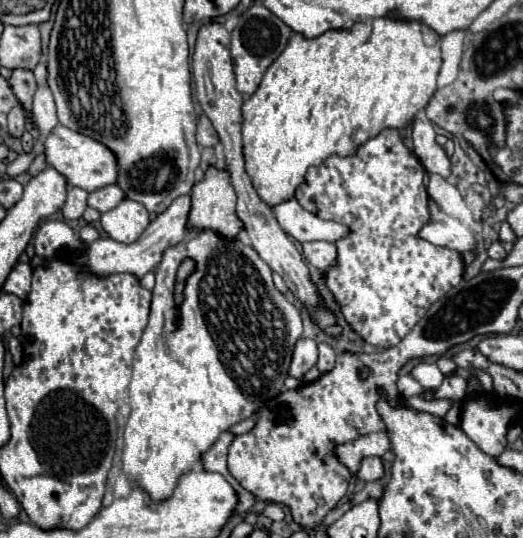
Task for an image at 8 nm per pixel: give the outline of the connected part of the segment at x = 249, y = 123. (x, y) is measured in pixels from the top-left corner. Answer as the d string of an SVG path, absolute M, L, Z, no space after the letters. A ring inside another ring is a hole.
M381 17L355 21L351 27L329 29L319 37L307 39L293 33L285 51L265 71L259 89L243 103L243 155L245 169L267 205L291 199L293 191L305 181L305 171L323 163L329 155L351 155L357 147L375 137L381 129L401 129L409 125L437 89L441 69L439 35L421 21L401 17ZM345 101L347 105L335 105Z

